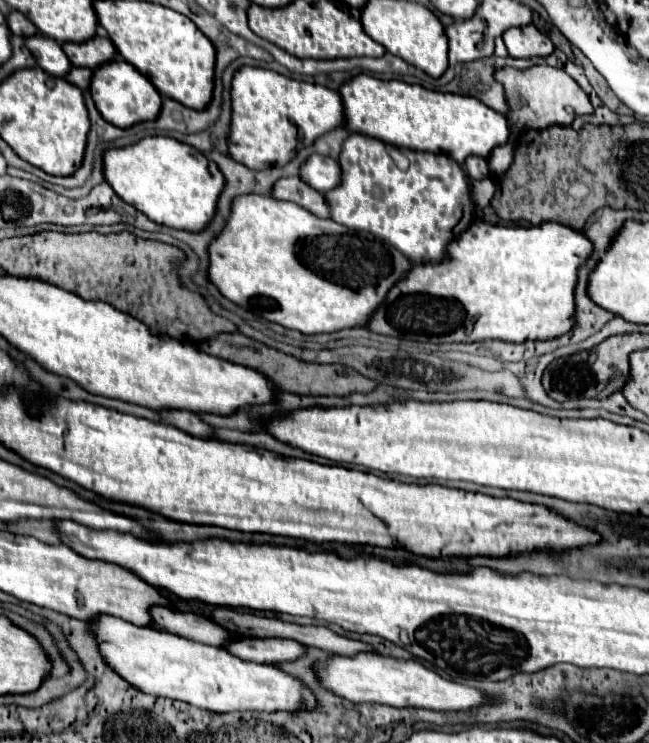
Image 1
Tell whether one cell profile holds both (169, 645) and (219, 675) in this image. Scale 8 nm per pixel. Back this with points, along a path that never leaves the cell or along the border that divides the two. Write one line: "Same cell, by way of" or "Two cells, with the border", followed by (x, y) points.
Same cell, by way of (195, 657)

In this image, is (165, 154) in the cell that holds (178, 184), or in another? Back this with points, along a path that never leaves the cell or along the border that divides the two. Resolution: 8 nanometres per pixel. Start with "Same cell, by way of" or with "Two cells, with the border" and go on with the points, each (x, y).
Same cell, by way of (184, 179)

